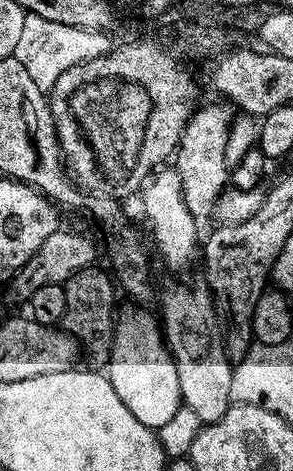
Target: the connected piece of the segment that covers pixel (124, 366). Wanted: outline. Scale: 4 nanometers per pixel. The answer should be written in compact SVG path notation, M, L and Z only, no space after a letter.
M127 305L127 307L118 312L115 321L115 332L113 333L113 349L109 361L105 365L105 374L113 385L113 390L117 392L117 397L125 401L125 409L141 421L141 425L157 429L165 425L183 407L183 398L181 397L181 381L177 381L177 365L173 361L171 351L167 348L167 340L161 330L161 323L158 318L155 319L139 305Z

